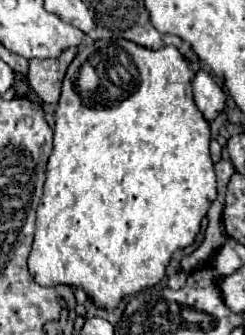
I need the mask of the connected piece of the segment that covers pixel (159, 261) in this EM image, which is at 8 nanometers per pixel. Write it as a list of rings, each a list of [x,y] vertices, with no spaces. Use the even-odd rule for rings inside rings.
[[[116,39],[112,43],[112,51],[106,53],[106,61],[98,63],[100,71],[100,85],[94,91],[78,91],[76,89],[76,73],[80,71],[82,63],[88,61],[96,53],[96,47],[92,49],[90,45],[84,45],[78,49],[78,55],[70,63],[64,85],[62,85],[62,95],[56,107],[56,125],[54,125],[54,149],[48,159],[48,169],[46,169],[46,183],[44,183],[44,195],[38,205],[38,217],[36,217],[36,235],[32,243],[32,253],[28,257],[28,271],[34,277],[34,281],[42,287],[56,287],[56,285],[68,285],[74,289],[82,289],[96,307],[102,307],[106,311],[114,311],[120,301],[126,295],[140,293],[146,287],[154,287],[160,283],[166,275],[166,267],[172,259],[172,255],[178,249],[184,249],[194,243],[198,231],[200,231],[200,221],[206,217],[210,203],[216,199],[216,177],[214,177],[214,165],[210,161],[210,127],[208,121],[202,117],[198,107],[194,105],[192,99],[192,75],[194,71],[190,69],[188,61],[182,57],[182,53],[176,47],[162,47],[158,51],[140,47],[132,41],[126,39]]]

